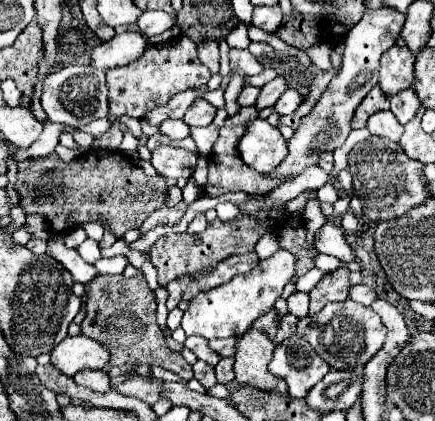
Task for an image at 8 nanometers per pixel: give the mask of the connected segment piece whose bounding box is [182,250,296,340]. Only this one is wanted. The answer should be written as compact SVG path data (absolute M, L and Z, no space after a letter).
M278 250L270 258L258 262L248 274L234 276L224 286L200 292L194 300L190 300L190 308L184 312L182 318L182 328L186 336L198 334L208 340L242 336L262 314L274 308L276 300L282 296L284 284L290 282L294 276L294 262L296 258L288 250Z

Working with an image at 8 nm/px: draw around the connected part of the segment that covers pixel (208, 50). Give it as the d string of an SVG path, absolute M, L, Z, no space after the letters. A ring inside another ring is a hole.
M198 44L198 56L212 74L218 74L218 68L220 68L218 44Z

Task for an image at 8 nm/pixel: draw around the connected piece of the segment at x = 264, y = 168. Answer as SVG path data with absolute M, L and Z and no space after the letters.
M256 118L246 124L246 132L238 142L238 156L246 166L260 174L268 174L286 154L286 140L278 128L268 124L268 120Z

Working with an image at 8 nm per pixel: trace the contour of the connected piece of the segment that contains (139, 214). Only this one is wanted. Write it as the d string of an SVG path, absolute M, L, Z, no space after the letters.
M94 148L74 162L62 162L56 154L30 158L20 162L20 204L26 214L36 212L46 218L54 234L68 234L90 220L90 212L98 212L110 222L116 238L140 224L166 200L166 182L162 176L146 176L138 166L128 162L116 150Z

